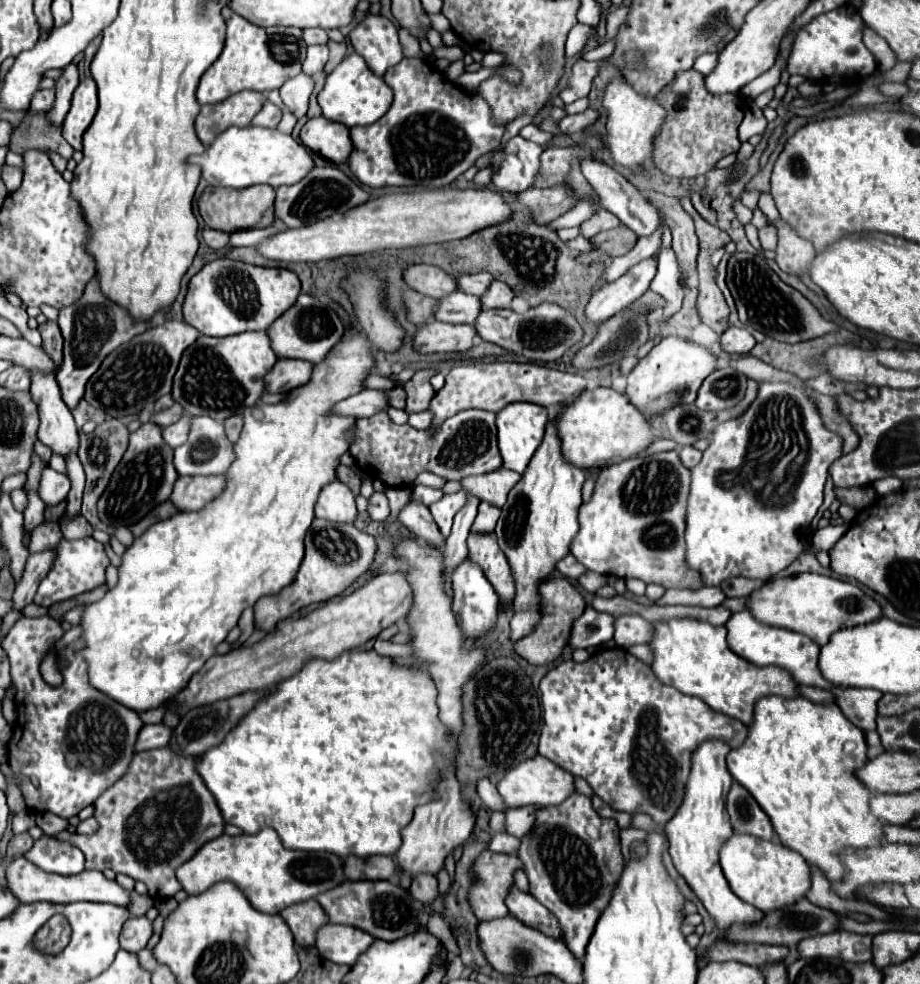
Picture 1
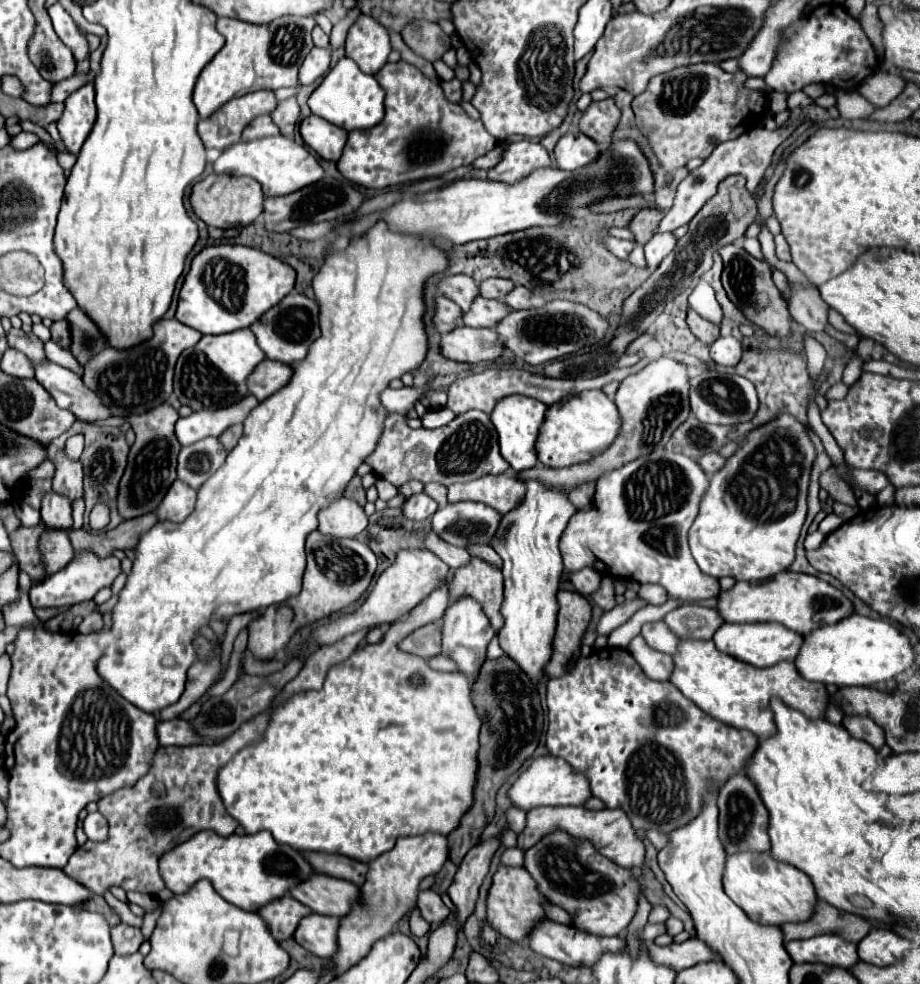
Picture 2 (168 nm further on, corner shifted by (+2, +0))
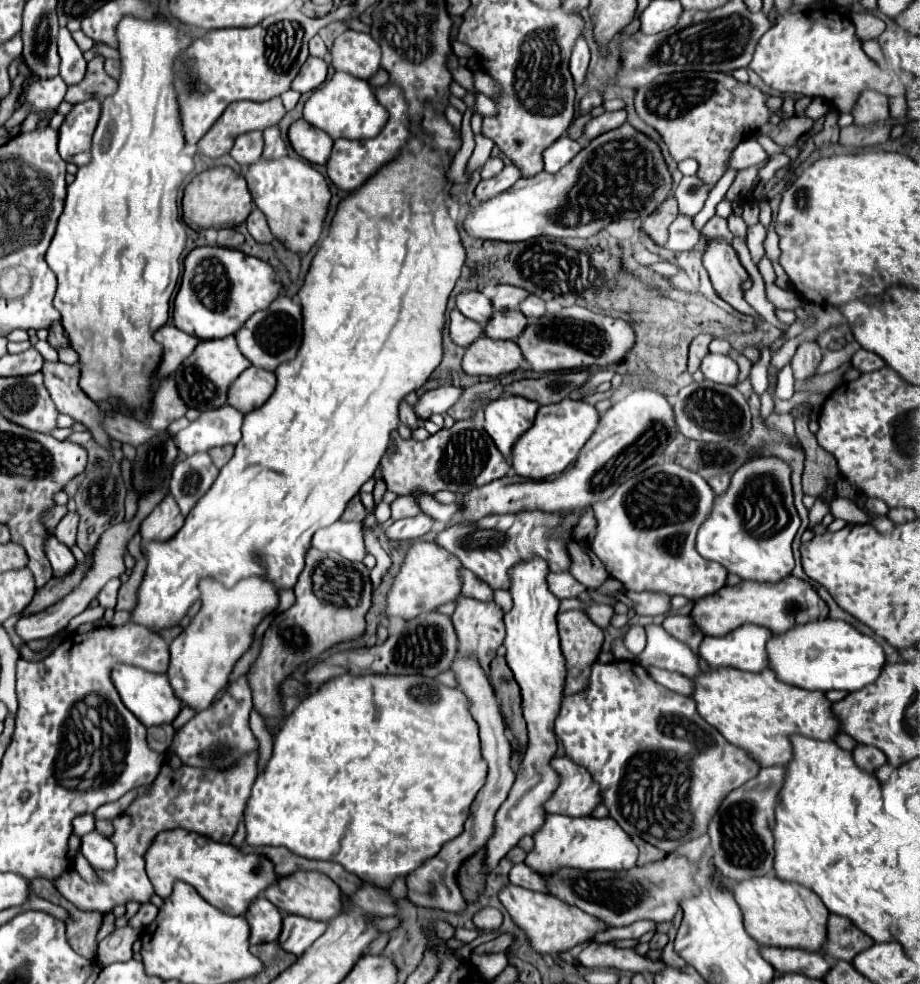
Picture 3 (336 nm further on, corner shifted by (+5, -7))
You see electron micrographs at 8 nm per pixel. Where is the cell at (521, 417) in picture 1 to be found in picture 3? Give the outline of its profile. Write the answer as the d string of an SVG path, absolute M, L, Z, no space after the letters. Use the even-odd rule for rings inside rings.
M502 396L484 408L484 430L492 436L506 460L510 460L518 436L532 426L538 408L536 402L522 396Z

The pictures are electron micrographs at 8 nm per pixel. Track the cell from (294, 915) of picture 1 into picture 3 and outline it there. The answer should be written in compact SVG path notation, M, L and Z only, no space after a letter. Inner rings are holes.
M264 896L252 900L250 910L244 912L244 918L250 926L250 944L272 942L278 938L278 932L282 928L282 914Z

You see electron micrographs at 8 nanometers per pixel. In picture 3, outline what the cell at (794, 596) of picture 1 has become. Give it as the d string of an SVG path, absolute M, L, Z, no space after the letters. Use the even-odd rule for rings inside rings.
M786 576L776 584L744 580L738 584L738 588L724 586L722 590L706 598L698 598L690 612L694 624L698 624L700 632L706 636L724 636L742 624L758 624L770 628L776 634L782 634L790 630L794 624L822 620L826 616L828 616L828 606L824 604L824 600L816 594L816 590L806 580L800 580L796 576Z

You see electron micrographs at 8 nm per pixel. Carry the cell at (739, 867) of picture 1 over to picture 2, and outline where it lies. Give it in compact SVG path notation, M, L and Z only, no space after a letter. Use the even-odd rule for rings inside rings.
M741 851L741 853L729 855L727 863L725 863L725 873L723 873L723 887L725 887L725 893L749 915L749 919L763 923L763 925L779 927L785 921L805 921L805 917L809 917L809 913L813 913L813 905L817 903L817 895L815 895L815 887L813 887L811 879L797 867L793 867L785 861L777 861L769 851L767 853Z

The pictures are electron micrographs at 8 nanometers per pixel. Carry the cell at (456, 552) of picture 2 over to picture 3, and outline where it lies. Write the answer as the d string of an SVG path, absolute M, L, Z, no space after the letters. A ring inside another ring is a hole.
M462 568L462 596L474 598L474 600L480 600L480 602L492 602L492 598L494 598L492 588L482 584L482 580L478 580L466 568Z

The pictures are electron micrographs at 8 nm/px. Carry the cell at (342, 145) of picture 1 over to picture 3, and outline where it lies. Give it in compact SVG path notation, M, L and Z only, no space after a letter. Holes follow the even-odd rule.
M296 120L288 130L288 140L294 148L294 152L302 158L306 158L312 164L326 164L330 150L332 150L332 138L318 130L316 126L308 124L306 120Z

